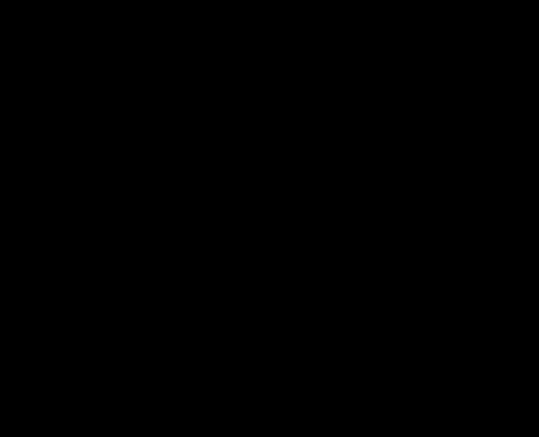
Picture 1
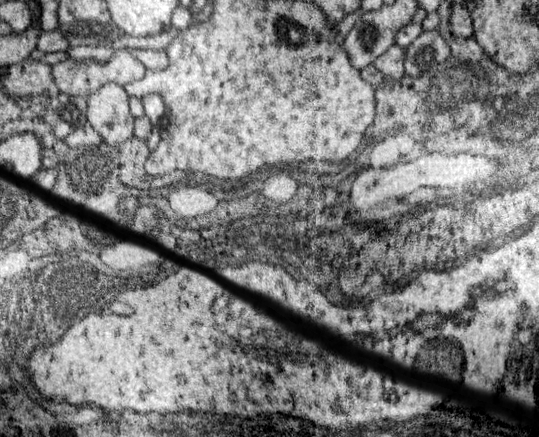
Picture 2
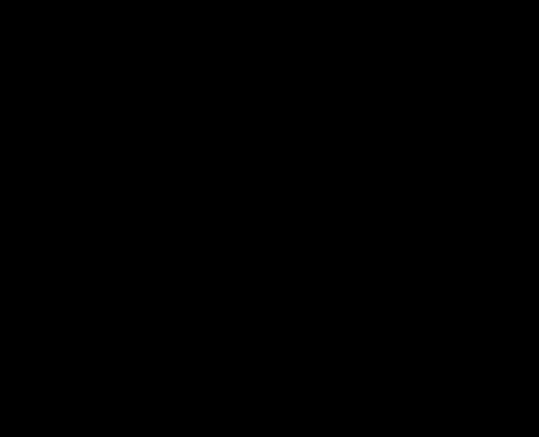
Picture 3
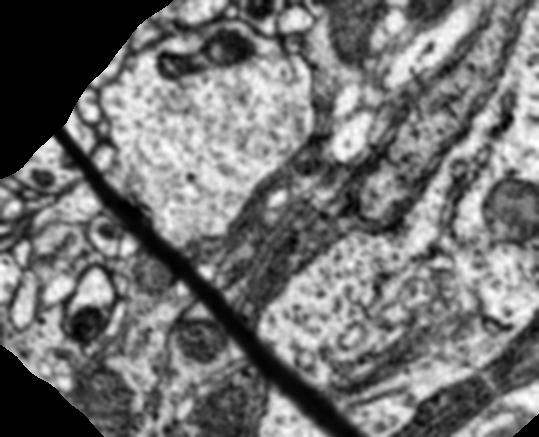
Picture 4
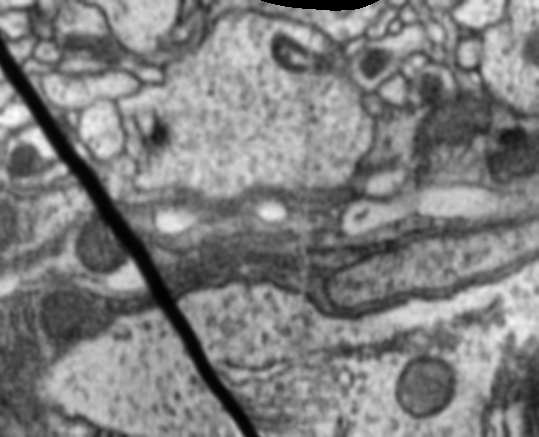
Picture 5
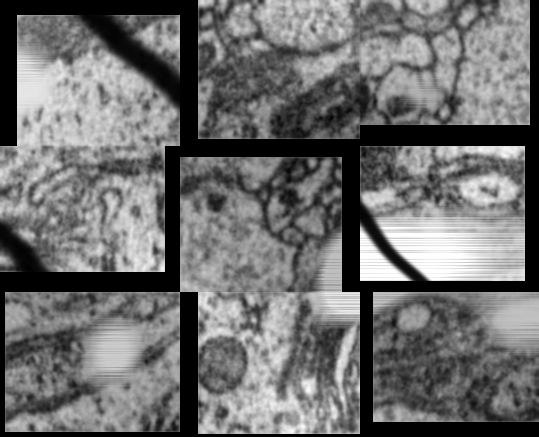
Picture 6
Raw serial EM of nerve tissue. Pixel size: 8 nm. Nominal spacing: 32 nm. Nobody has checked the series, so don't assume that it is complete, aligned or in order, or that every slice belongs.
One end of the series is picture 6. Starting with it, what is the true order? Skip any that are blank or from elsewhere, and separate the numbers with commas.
6, 2, 5, 4

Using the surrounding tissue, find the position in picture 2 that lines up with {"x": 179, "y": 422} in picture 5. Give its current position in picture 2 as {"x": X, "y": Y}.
{"x": 196, "y": 390}

